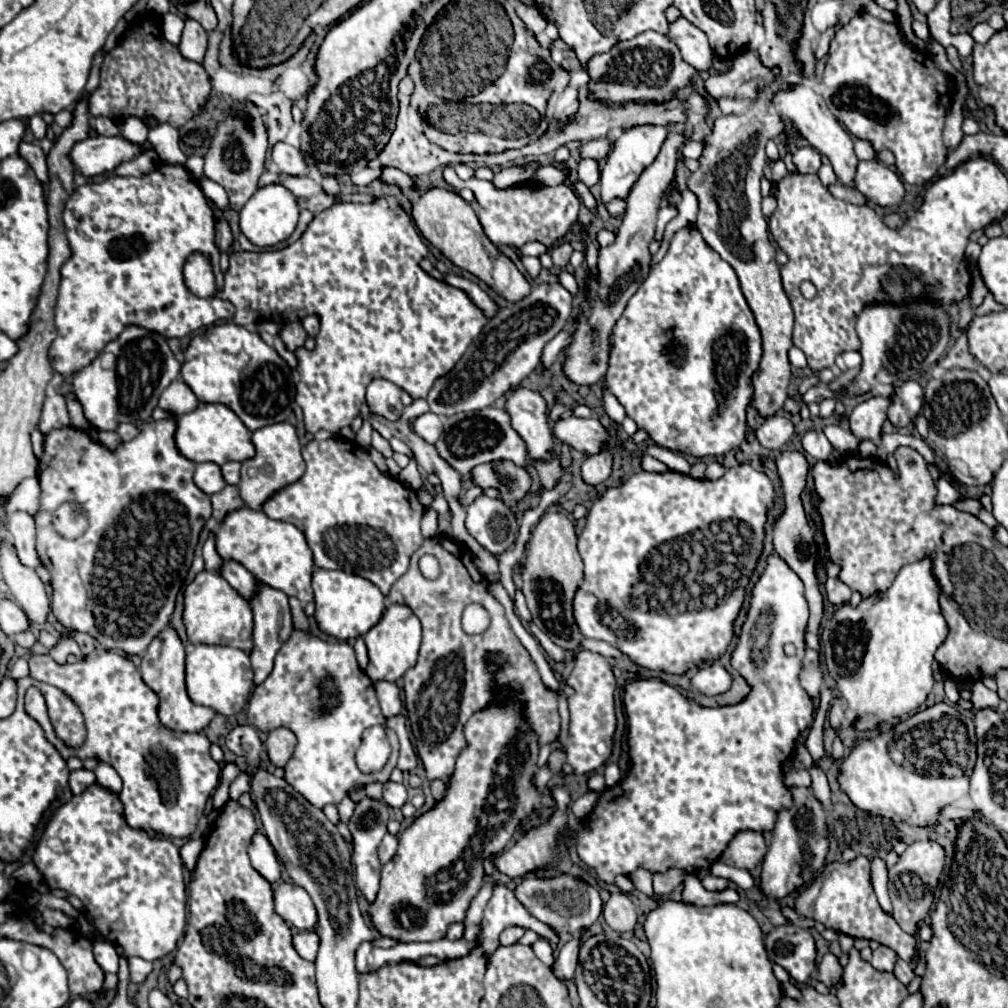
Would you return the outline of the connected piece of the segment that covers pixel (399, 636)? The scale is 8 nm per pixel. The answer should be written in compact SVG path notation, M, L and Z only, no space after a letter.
M389 605L381 617L381 621L363 635L369 651L369 667L365 673L371 681L397 681L411 669L419 655L421 643L421 623L413 615L413 611L405 605Z

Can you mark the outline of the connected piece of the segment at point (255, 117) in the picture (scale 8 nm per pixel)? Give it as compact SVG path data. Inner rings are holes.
M253 101L235 103L225 119L217 125L217 131L205 153L205 177L225 187L231 209L241 211L247 199L257 191L257 181L263 173L267 147L267 127L263 123L259 107ZM243 117L247 117L247 121L243 121Z

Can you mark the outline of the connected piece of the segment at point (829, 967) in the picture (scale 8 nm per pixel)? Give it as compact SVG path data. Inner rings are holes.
M833 953L823 955L823 961L817 967L815 981L823 981L829 989L833 989L833 985L841 979L841 975L843 975L843 969L839 965L839 959Z

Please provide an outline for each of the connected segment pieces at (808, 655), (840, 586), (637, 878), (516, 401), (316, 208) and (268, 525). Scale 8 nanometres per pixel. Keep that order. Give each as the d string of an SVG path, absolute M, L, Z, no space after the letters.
M813 649L805 651L803 667L801 667L801 673L799 673L799 681L801 681L801 687L811 697L819 695L819 689L823 685L823 675L819 671L819 653L817 651L813 651Z
M827 579L825 589L827 589L827 599L833 605L845 605L851 597L851 589L841 579Z
M637 869L635 873L631 873L631 883L635 885L635 889L647 893L647 895L653 895L653 889L651 889L651 873L647 869Z
M517 387L503 407L511 417L511 427L527 443L531 459L551 459L553 433L547 419L547 403L537 391Z
M281 175L279 179L279 185L287 187L293 195L295 195L295 201L301 209L307 209L311 213L321 213L325 209L329 209L333 205L333 197L327 195L317 183L313 177L291 177L291 175Z
M241 507L225 517L217 535L217 553L221 559L235 559L243 567L247 567L257 581L283 591L285 595L297 597L303 605L313 601L311 577L317 569L315 559L311 557L311 549L307 539L295 525L275 521L267 517L263 511L253 511L249 507Z

